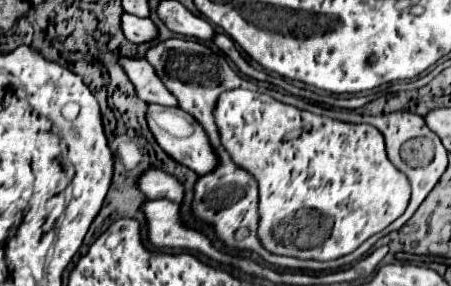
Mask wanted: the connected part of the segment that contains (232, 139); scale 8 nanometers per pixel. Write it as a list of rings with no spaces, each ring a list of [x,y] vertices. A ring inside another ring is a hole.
[[[251,90],[223,92],[215,106],[215,120],[221,142],[235,164],[249,170],[259,182],[259,238],[269,252],[305,260],[335,260],[385,230],[407,210],[411,184],[391,164],[383,134],[371,124],[351,124],[317,116]]]

